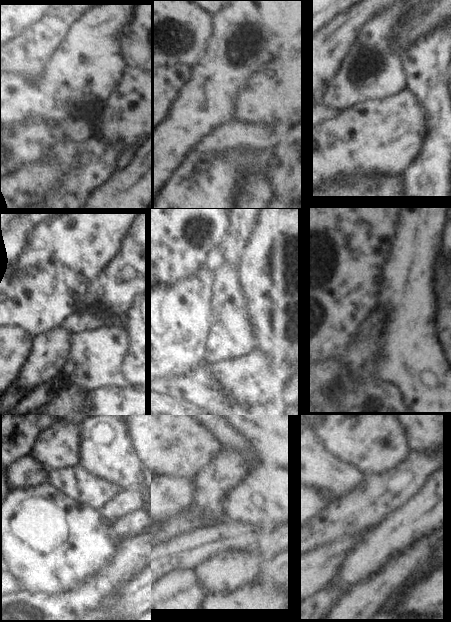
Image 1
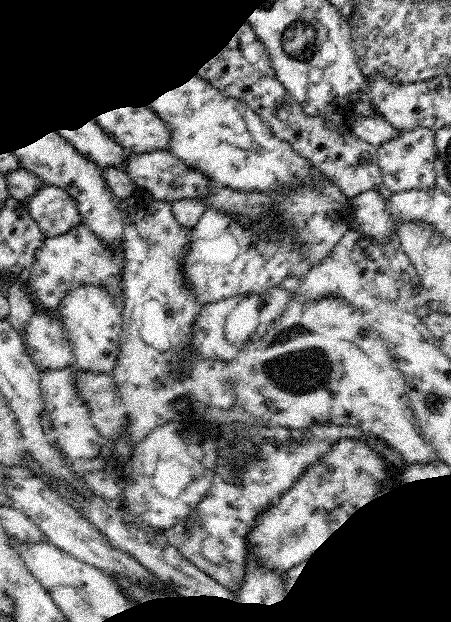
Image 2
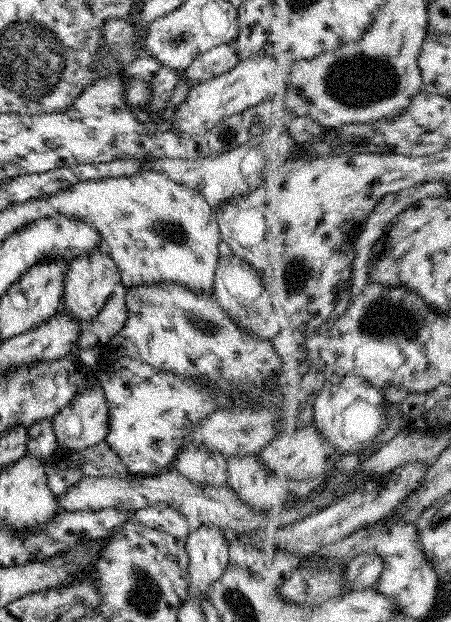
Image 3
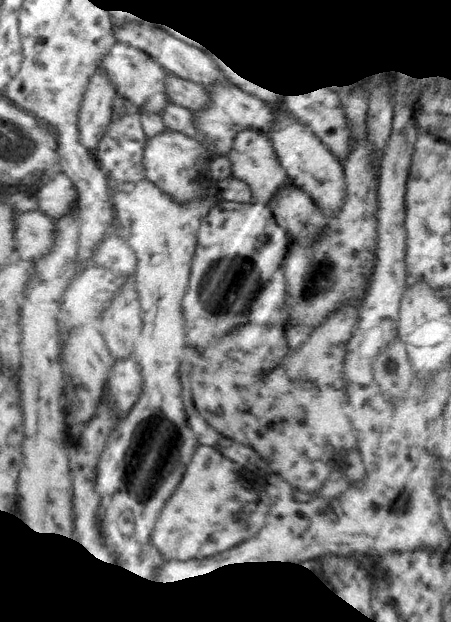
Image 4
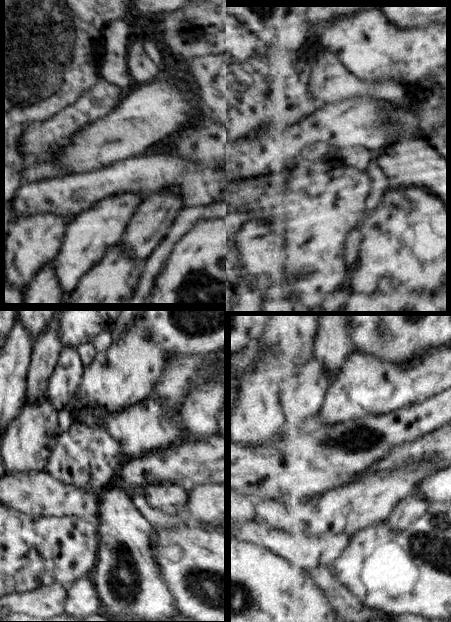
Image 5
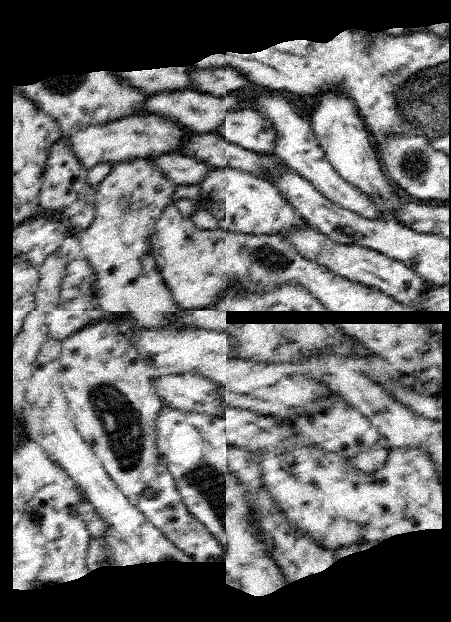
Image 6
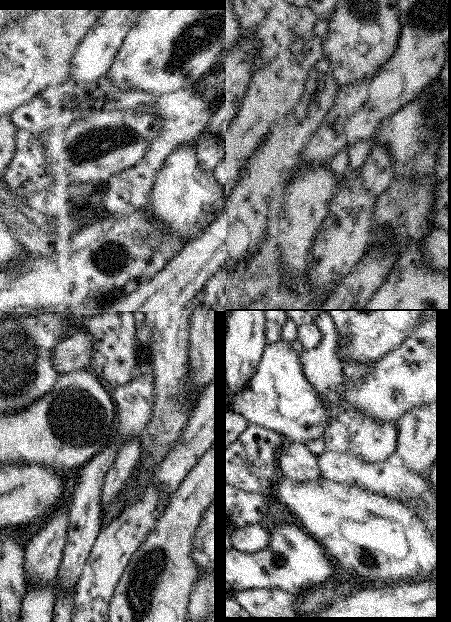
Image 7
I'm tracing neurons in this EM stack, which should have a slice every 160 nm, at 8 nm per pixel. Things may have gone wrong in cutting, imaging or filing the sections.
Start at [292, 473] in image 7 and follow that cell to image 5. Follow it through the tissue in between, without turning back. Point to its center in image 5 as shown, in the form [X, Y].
[127, 582]

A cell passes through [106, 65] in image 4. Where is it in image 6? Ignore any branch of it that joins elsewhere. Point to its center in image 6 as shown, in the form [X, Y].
[140, 134]

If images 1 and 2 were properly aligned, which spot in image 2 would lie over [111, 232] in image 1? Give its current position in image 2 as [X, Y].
[268, 180]

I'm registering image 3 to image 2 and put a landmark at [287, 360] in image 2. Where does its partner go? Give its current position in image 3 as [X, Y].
[291, 282]

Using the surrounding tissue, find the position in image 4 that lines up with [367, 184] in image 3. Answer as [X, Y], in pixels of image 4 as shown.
[294, 477]

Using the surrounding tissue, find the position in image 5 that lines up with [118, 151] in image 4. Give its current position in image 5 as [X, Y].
[100, 465]

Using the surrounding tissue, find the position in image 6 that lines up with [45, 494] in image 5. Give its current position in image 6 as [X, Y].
[29, 171]

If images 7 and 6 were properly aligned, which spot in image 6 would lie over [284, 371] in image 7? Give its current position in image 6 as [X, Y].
[157, 186]

